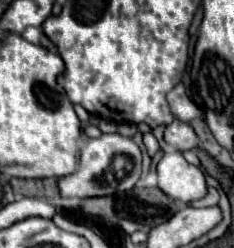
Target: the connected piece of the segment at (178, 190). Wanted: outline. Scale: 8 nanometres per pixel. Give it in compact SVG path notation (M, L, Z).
M180 151L166 153L158 163L158 187L182 203L202 199L208 193L204 171L190 165Z

